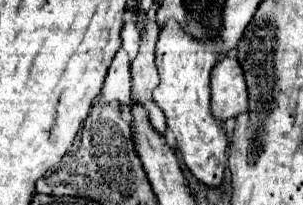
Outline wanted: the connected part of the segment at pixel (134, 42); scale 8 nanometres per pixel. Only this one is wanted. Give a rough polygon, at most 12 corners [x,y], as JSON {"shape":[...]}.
{"shape":[[126,22],[122,28],[122,48],[130,60],[140,48],[140,26]]}

